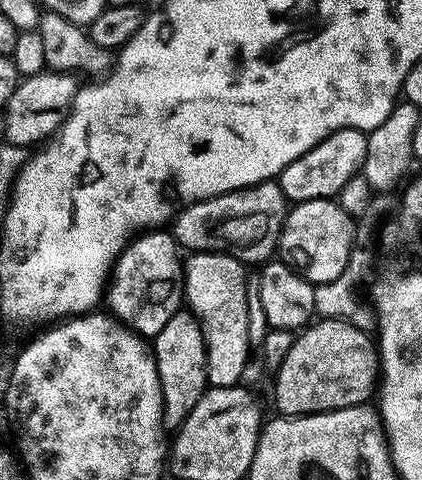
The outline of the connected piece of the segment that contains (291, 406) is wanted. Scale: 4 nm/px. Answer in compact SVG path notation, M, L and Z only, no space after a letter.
M317 320L293 340L282 367L275 370L275 412L285 417L302 417L305 413L363 405L373 400L380 376L378 345L369 334L347 321Z

